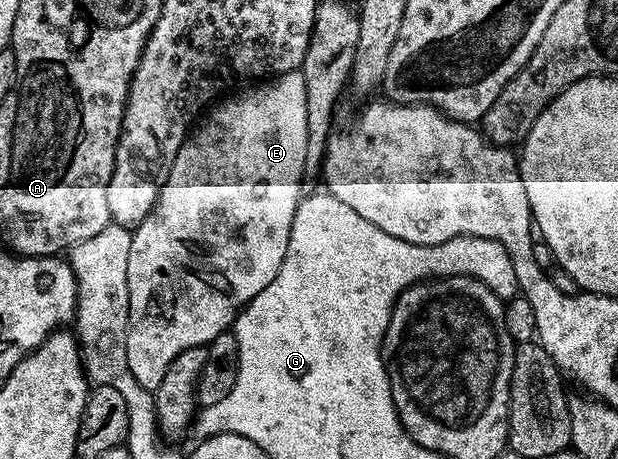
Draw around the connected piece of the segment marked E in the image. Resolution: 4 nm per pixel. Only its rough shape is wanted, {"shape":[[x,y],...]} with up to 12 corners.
{"shape":[[302,70],[212,106],[131,231],[152,393],[277,277]]}

